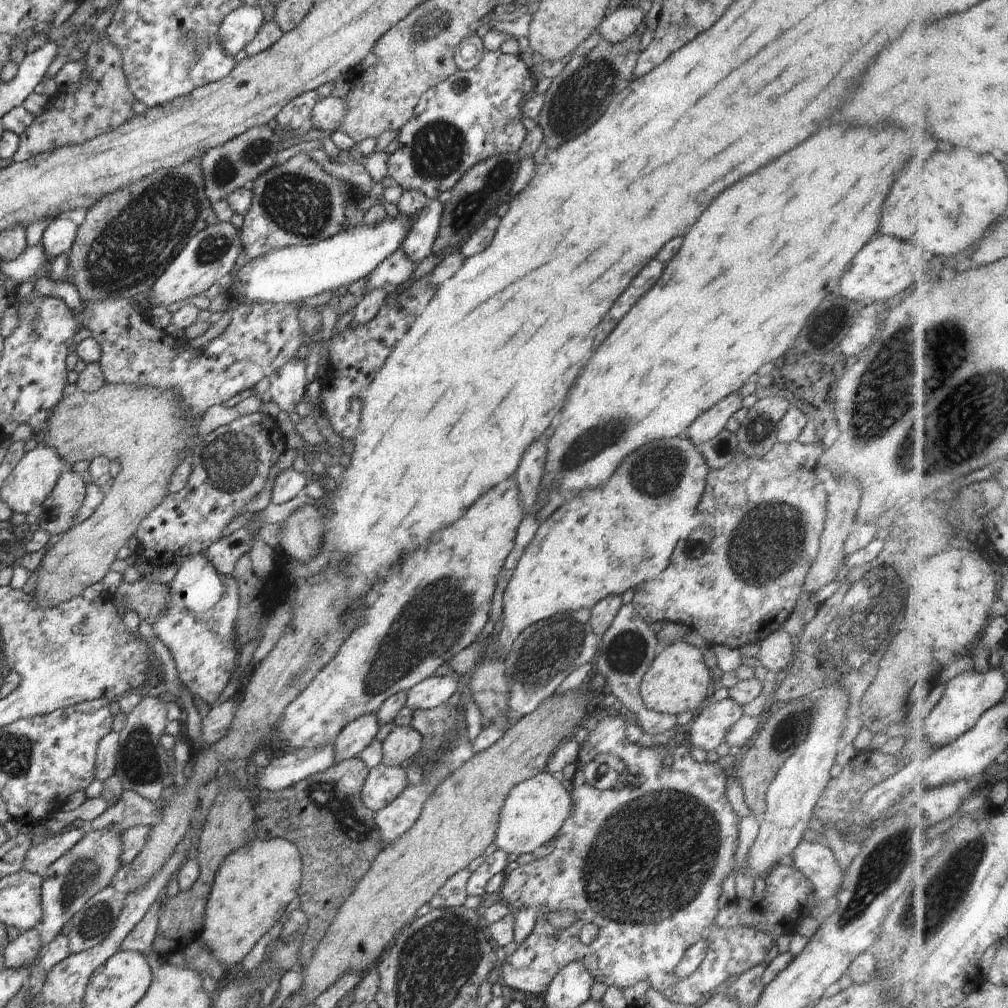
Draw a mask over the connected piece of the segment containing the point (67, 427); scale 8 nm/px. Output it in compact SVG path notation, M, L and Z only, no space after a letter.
M106 383L94 393L78 390L54 406L52 416L48 416L48 424L36 435L36 438L42 438L39 444L54 448L66 467L71 467L85 458L88 461L88 450L95 450L110 461L120 462L122 468L96 512L88 520L75 524L62 534L62 538L42 558L38 568L37 585L31 593L40 608L56 608L58 604L82 595L86 588L97 582L112 581L110 567L117 560L116 555L127 545L127 541L136 532L138 524L148 516L148 512L154 510L162 502L162 498L169 494L170 478L178 464L184 461L183 454L186 448L194 448L200 421L201 418L184 418L184 404L176 398L174 392L134 384Z

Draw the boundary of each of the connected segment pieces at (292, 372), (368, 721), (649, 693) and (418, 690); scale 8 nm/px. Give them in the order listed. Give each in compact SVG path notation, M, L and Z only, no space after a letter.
M303 357L288 360L275 374L270 374L270 389L267 391L266 399L274 402L288 415L296 411L298 404L306 401L306 361Z
M364 714L344 726L333 744L334 765L340 764L342 760L358 757L358 754L375 740L379 728L375 714Z
M688 642L670 644L654 658L639 687L642 704L656 713L677 716L690 711L699 712L708 702L708 688L714 673L706 667L702 652Z
M450 672L446 676L432 676L406 692L405 707L412 711L436 708L448 703L457 688L455 672Z

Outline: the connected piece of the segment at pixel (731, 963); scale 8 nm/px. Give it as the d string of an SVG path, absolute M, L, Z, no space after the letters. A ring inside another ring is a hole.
M604 718L600 720L597 725L590 729L590 733L586 737L586 740L582 744L579 744L581 751L588 752L597 744L618 744L616 748L612 750L618 750L620 748L620 756L622 760L617 759L613 761L613 767L621 777L616 786L611 790L597 790L594 786L586 784L582 770L584 770L585 764L578 763L577 770L574 773L574 778L572 778L573 789L569 792L571 796L571 812L570 816L566 818L564 824L560 828L558 835L553 840L554 850L548 856L541 858L539 860L530 862L530 864L524 864L523 866L518 866L516 870L512 870L509 874L505 874L501 887L498 889L496 898L499 898L502 902L508 905L511 909L528 908L529 901L532 902L531 906L543 906L543 901L547 900L560 900L558 902L559 910L568 910L576 916L576 920L564 928L564 930L556 930L550 922L547 920L547 913L549 909L546 907L542 914L538 914L538 920L536 920L535 928L532 930L532 934L526 938L519 946L518 950L506 956L504 962L502 963L502 976L500 976L500 982L518 990L520 992L531 992L532 994L545 994L552 983L552 980L556 977L556 974L572 962L582 962L588 972L592 974L595 982L600 984L605 984L607 987L614 986L620 990L635 986L638 982L646 980L650 984L650 987L654 988L657 992L660 992L665 998L668 998L671 1002L681 1003L684 1005L698 1006L704 1002L704 996L714 992L715 988L718 988L720 984L728 981L731 977L739 976L748 970L752 970L754 966L760 965L768 955L772 944L774 943L774 938L770 937L768 934L759 932L758 930L744 928L736 926L736 928L720 928L715 924L717 915L719 914L718 904L719 898L722 894L723 882L730 876L730 872L734 870L734 860L736 855L736 850L738 850L738 824L740 823L740 816L734 814L730 802L726 795L726 782L728 778L728 772L718 763L700 763L696 762L695 758L690 753L690 747L682 746L681 744L659 743L656 746L650 746L650 748L644 748L637 743L633 744L629 742L625 736L625 722L620 718ZM669 748L673 748L673 753L671 754L674 763L670 768L664 768L662 760L667 757ZM656 848L658 848L658 876L656 876L656 868L654 868L654 862L656 862ZM592 923L598 925L598 937L592 944L582 944L580 941L580 932L584 924ZM700 940L708 940L708 950L706 958L703 959L702 964L698 965L695 972L692 972L690 976L686 978L678 978L674 974L674 968L678 965L678 962L682 960L684 954L691 948L696 942Z

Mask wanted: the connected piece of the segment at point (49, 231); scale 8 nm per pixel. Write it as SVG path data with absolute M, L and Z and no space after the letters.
M55 219L48 225L40 243L44 248L44 254L53 260L65 252L68 253L74 244L77 226L69 219Z

